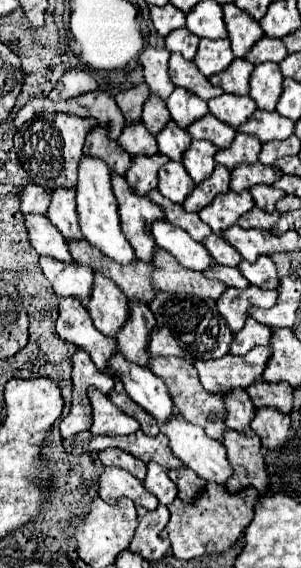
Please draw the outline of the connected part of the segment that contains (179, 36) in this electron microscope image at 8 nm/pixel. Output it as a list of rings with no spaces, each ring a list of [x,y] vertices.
[[[187,28],[181,30],[173,30],[167,38],[165,38],[165,46],[169,52],[179,52],[183,54],[187,60],[193,60],[197,54],[197,44],[199,38],[195,34],[191,34]]]

